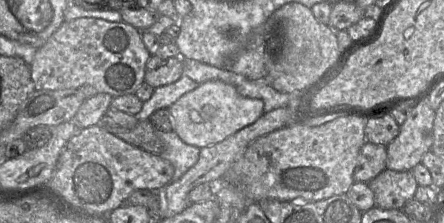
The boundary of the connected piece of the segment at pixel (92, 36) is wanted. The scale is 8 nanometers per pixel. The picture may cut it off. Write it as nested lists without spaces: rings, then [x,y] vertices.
[[[77,18],[64,21],[47,39],[37,48],[30,64],[31,79],[36,90],[57,90],[78,88],[84,84],[92,85],[98,92],[115,96],[133,94],[144,82],[145,65],[151,54],[142,40],[142,31],[121,21],[110,22],[99,18]]]

